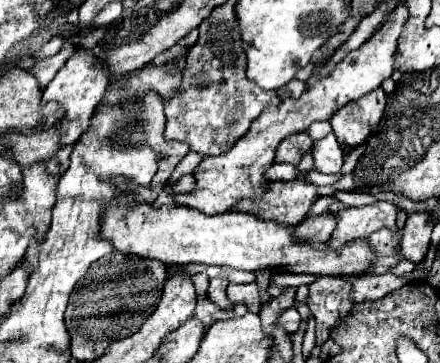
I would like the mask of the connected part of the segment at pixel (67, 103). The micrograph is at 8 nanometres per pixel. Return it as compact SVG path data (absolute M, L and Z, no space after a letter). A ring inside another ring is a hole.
M76 50L72 54L72 58L66 62L66 66L54 76L54 80L46 86L44 94L42 94L42 102L50 102L50 100L58 100L64 108L64 116L60 118L58 122L58 132L62 136L62 142L60 142L60 148L66 146L66 144L72 144L78 140L78 136L90 126L90 118L96 110L96 106L100 104L100 98L104 96L106 88L108 88L108 78L110 74L100 68L100 66L92 66L96 60L84 52L84 50Z

